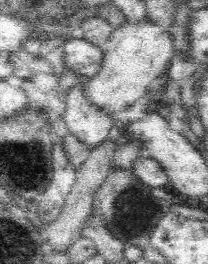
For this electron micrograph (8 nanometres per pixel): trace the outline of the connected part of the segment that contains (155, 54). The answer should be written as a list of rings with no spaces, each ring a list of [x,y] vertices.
[[[149,18],[138,24],[126,21],[119,29],[114,29],[102,52],[99,71],[88,78],[81,90],[93,106],[97,106],[113,119],[144,97],[150,83],[169,70],[169,63],[174,56],[170,31],[163,30]]]

